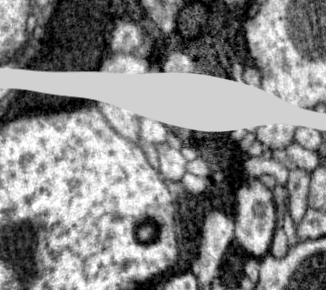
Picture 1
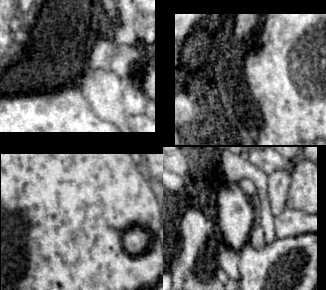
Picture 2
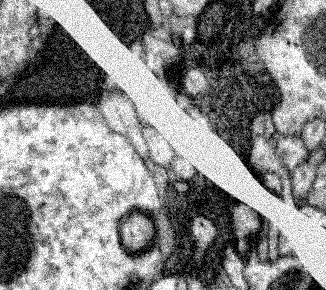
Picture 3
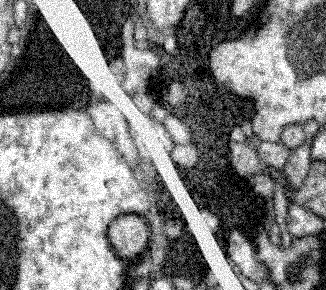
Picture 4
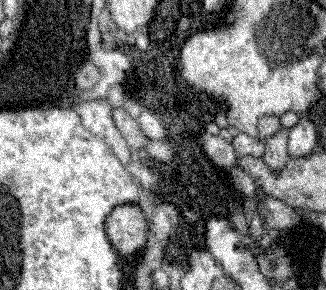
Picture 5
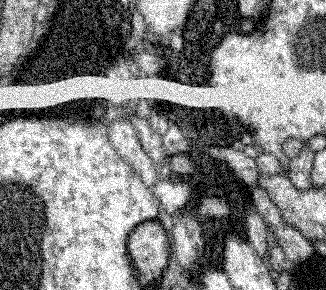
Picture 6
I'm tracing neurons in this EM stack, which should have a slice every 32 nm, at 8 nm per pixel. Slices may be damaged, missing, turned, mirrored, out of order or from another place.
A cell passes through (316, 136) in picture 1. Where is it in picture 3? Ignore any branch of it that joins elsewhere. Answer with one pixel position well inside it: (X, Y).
(313, 133)

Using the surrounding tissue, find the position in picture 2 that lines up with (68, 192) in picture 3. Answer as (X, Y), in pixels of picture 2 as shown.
(68, 204)

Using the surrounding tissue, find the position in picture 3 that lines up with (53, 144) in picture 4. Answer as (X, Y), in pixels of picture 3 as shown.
(66, 138)

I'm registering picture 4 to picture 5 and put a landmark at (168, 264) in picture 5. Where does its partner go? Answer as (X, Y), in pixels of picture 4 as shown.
(171, 274)

